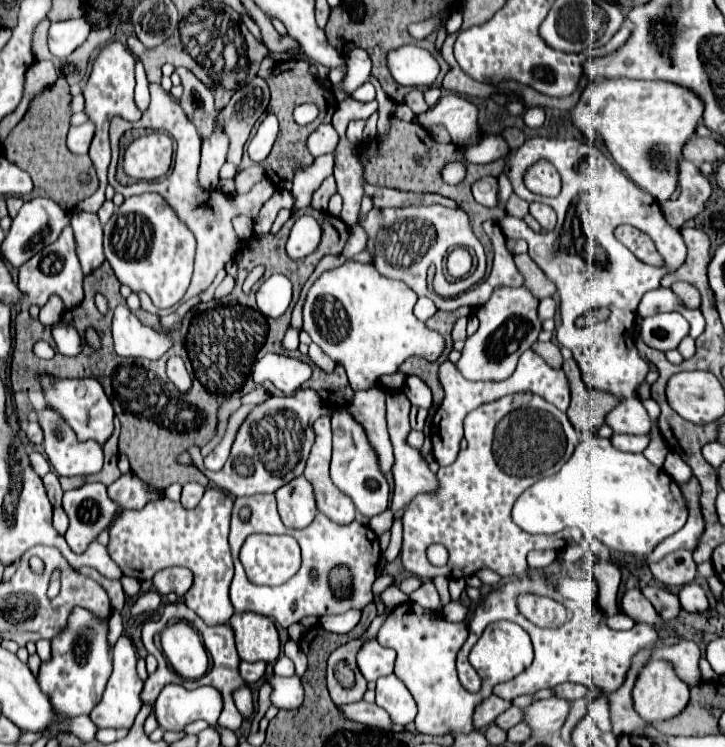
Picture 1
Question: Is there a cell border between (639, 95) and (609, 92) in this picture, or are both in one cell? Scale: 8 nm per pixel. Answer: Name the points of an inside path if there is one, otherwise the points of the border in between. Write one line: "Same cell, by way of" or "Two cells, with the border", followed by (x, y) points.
Same cell, by way of (624, 90)

